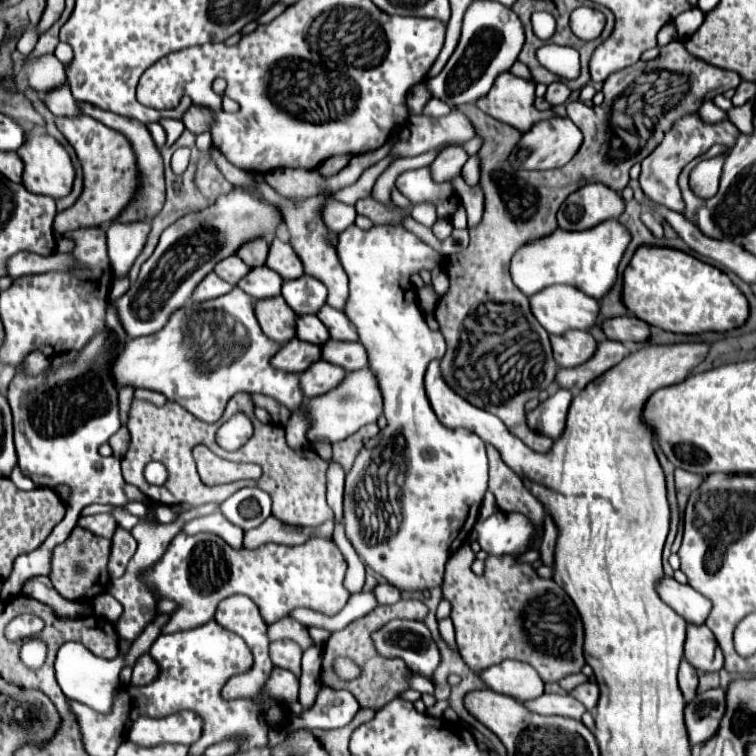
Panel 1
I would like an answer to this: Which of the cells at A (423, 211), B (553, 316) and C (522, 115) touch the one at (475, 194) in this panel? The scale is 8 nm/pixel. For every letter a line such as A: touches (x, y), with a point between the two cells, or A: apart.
A: apart
B: apart
C: apart

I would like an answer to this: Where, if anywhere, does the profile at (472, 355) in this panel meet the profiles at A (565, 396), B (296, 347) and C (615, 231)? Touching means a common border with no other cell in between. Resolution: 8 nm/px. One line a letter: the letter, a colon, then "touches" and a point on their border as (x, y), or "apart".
A: touches (536, 430)
B: apart
C: touches (515, 253)

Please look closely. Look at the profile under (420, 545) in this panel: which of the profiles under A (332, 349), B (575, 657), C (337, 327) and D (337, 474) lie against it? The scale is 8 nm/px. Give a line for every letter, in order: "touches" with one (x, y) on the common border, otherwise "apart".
A: touches (366, 351)
B: touches (447, 561)
C: touches (351, 324)
D: touches (344, 499)

